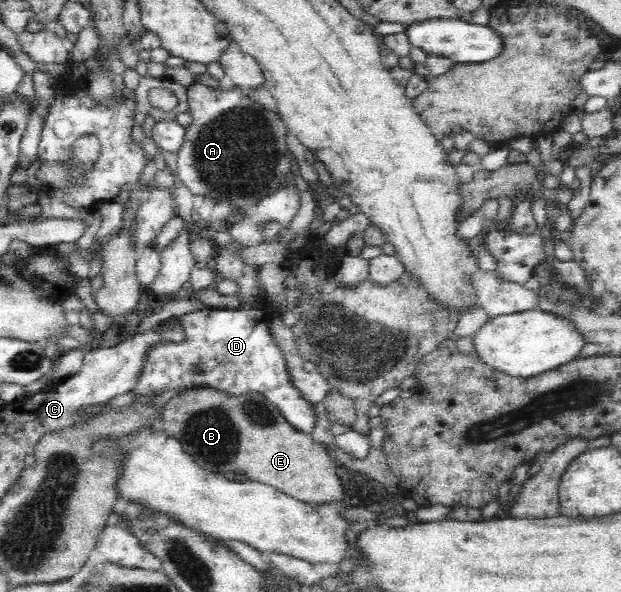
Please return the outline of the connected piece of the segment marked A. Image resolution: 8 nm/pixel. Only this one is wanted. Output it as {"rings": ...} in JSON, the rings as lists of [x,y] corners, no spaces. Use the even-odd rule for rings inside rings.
{"rings":[[[200,83],[187,87],[187,97],[192,123],[186,127],[186,141],[177,153],[177,177],[194,195],[213,199],[215,203],[227,202],[232,214],[248,217],[247,212],[260,198],[274,192],[288,181],[295,181],[291,171],[292,164],[286,154],[287,128],[278,114],[266,110],[254,99],[243,95],[240,89],[212,89]]]}

